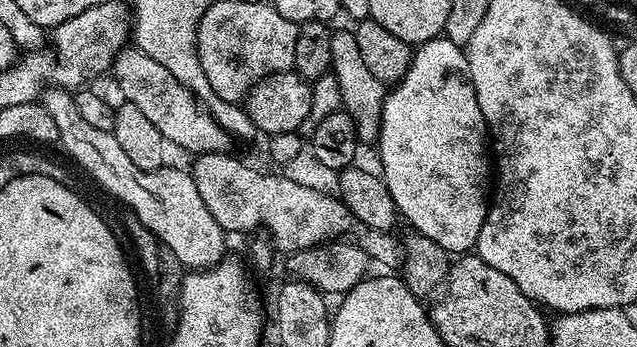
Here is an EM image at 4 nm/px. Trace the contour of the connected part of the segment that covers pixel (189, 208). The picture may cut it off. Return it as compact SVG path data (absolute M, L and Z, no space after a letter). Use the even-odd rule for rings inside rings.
M50 87L42 93L40 104L52 115L58 128L58 141L65 156L79 165L83 174L88 173L108 194L135 213L146 229L150 229L163 246L172 249L186 269L204 270L226 255L227 234L208 212L194 176L176 168L163 165L152 171L136 167L116 143L113 133L99 131L80 116L69 89Z

